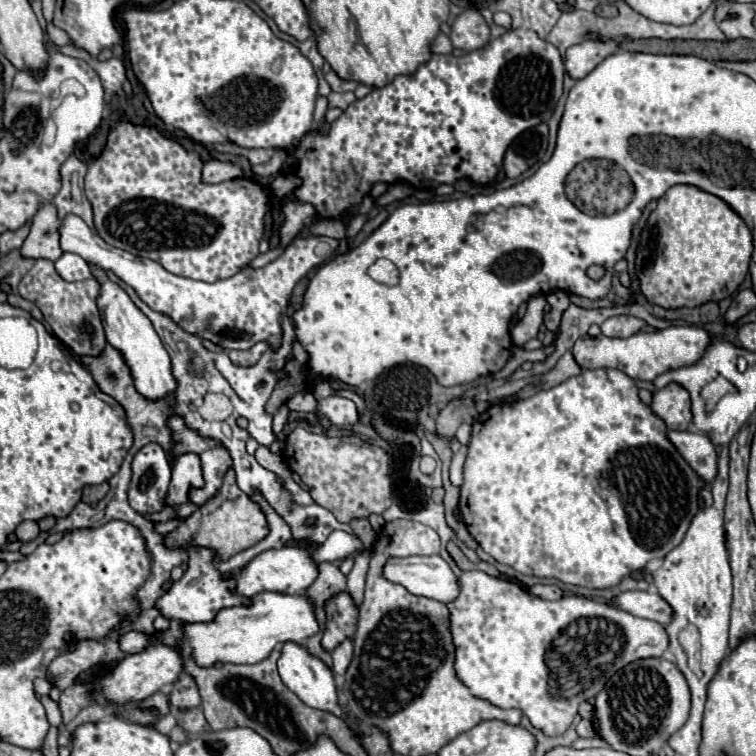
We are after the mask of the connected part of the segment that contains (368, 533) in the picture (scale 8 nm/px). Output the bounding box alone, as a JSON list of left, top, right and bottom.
[351,519,377,549]

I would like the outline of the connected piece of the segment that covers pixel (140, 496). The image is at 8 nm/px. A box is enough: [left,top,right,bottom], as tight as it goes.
[127,443,171,513]

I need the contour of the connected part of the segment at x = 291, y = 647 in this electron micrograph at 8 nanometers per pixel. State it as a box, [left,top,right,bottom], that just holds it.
[277,643,347,715]

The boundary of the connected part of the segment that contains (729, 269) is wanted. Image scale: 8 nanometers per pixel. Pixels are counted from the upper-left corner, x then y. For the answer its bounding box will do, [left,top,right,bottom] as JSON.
[635,185,753,307]

